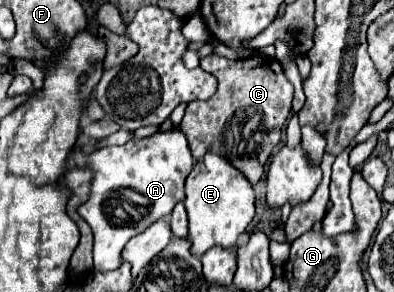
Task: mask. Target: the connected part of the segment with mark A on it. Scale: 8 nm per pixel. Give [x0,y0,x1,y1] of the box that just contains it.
[73,128,193,272]

